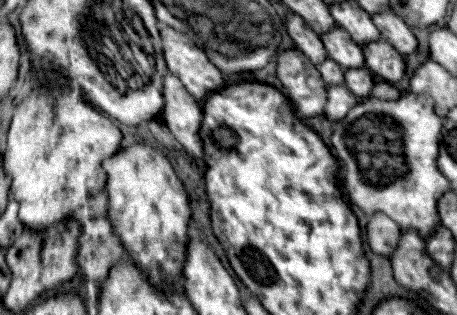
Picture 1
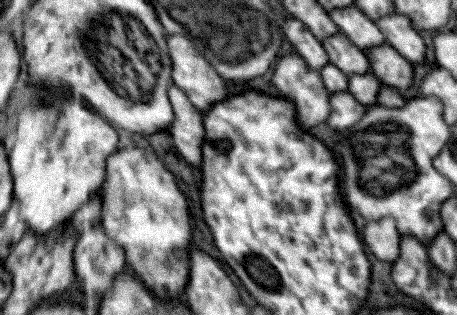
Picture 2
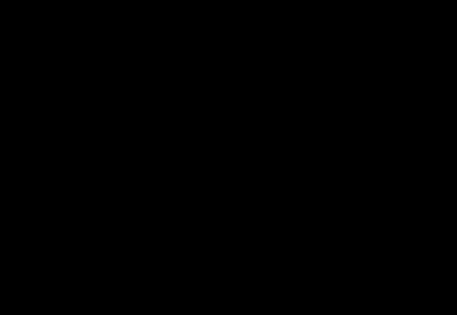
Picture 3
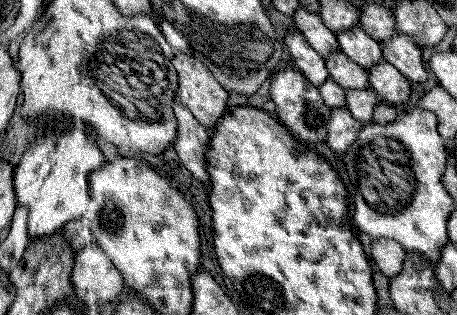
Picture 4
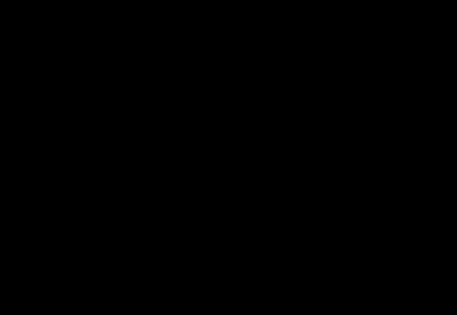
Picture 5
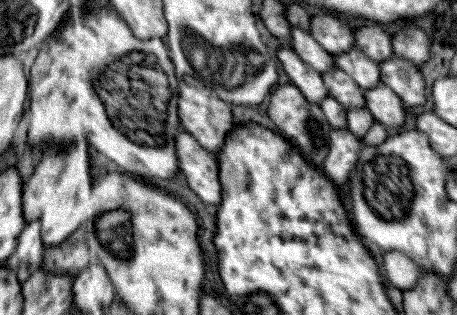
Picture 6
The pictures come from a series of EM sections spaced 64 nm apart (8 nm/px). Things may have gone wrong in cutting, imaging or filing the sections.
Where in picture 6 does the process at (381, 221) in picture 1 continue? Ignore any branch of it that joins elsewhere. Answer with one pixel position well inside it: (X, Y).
(403, 272)

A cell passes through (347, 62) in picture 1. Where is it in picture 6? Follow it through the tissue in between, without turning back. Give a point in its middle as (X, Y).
(340, 86)

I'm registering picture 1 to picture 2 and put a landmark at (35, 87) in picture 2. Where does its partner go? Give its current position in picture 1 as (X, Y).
(34, 91)

